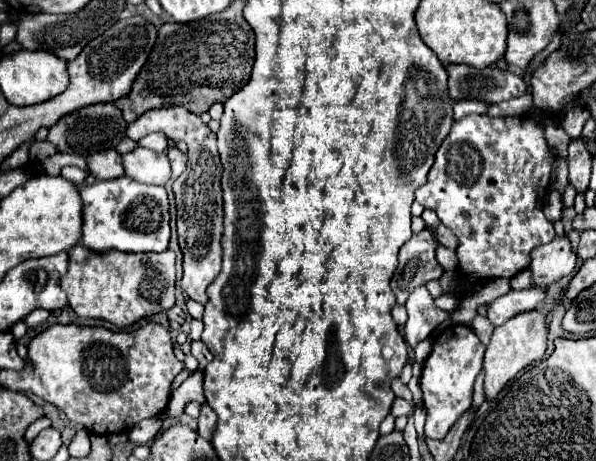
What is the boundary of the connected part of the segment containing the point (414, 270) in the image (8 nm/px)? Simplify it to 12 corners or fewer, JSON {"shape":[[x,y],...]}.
{"shape":[[430,229],[412,235],[400,249],[392,277],[396,303],[404,305],[418,285],[440,279]]}

